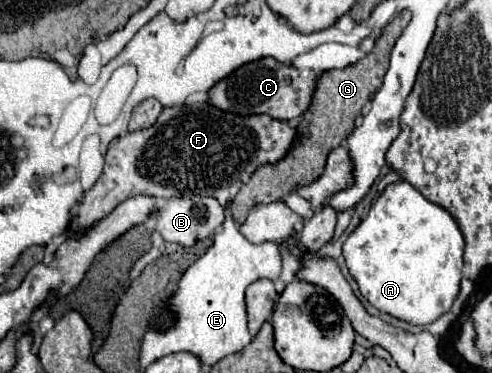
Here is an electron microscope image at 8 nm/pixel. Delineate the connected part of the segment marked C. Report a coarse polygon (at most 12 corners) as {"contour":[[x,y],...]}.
{"contour":[[273,57],[209,89],[209,105],[289,123],[317,75]]}

